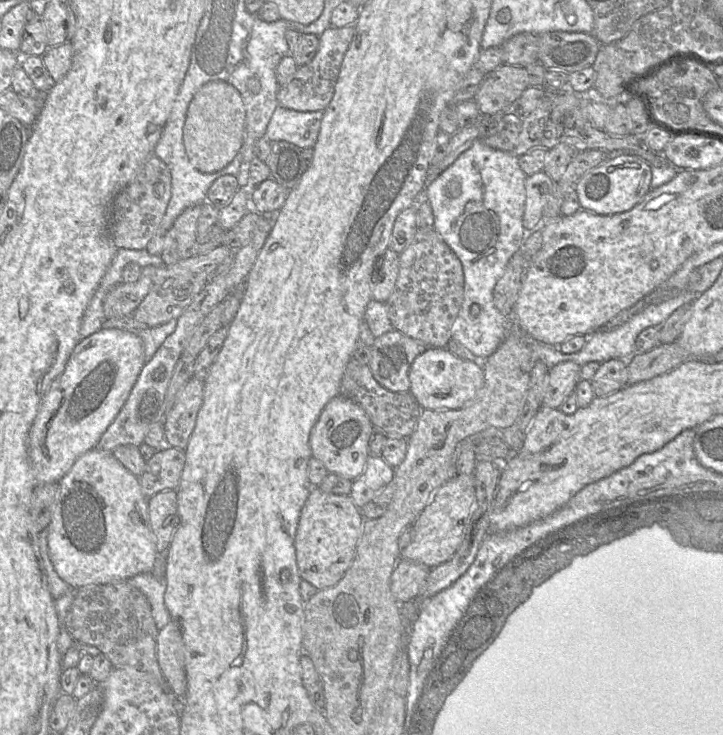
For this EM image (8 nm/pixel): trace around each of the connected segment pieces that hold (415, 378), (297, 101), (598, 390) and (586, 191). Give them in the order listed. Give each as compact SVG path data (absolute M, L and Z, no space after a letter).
M427 348L409 370L410 393L422 409L457 410L472 401L484 385L481 361L465 360L447 348Z
M355 25L328 27L319 36L319 47L314 58L309 63L298 67L286 84L279 85L277 92L278 105L301 112L324 111L334 96L344 55L355 35L355 31Z
M611 359L602 363L591 379L595 397L605 397L628 385L628 361Z
M633 153L609 154L598 166L587 171L575 191L582 209L598 215L613 215L635 207L651 190L652 166Z

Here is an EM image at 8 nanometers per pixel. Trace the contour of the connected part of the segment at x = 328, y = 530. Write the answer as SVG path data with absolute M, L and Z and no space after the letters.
M312 487L301 511L294 541L301 579L317 590L336 585L354 560L364 520L349 495L326 493Z

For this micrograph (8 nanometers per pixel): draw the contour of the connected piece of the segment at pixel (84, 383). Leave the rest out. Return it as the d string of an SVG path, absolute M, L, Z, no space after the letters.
M100 329L77 343L63 371L45 393L29 430L28 452L37 484L59 482L81 455L97 447L99 439L127 400L144 365L143 341L126 330Z

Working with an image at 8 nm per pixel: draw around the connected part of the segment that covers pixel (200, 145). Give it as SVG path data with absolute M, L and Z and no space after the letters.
M222 80L205 83L189 103L183 125L183 144L190 163L202 173L222 170L240 152L244 143L245 129L246 111L239 91Z

